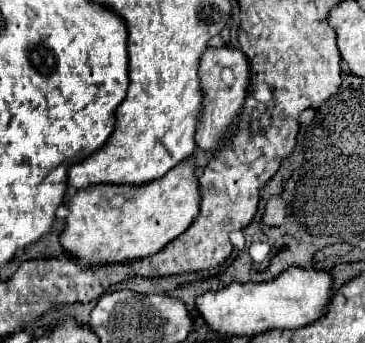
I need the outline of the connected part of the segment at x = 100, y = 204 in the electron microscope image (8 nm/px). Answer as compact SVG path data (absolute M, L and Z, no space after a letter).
M194 157L182 161L182 165L176 165L164 177L154 179L146 185L92 185L76 191L76 195L66 201L68 217L64 231L60 233L60 245L68 255L82 261L86 267L130 263L136 259L152 257L170 239L178 237L184 229L190 227L190 223L198 215L198 201L200 189L194 177Z

